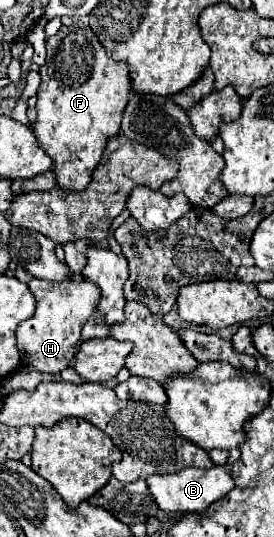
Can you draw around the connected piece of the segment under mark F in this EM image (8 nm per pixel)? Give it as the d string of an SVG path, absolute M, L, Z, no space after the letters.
M76 22L72 26L62 26L56 36L48 38L46 50L48 50L48 60L44 66L40 66L42 84L38 88L38 102L36 102L38 118L32 130L40 146L54 160L54 172L56 172L58 186L66 190L84 190L88 182L92 180L92 172L96 164L100 162L106 140L120 132L122 112L128 102L128 94L132 86L128 66L124 66L124 62L116 62L108 58L94 30L82 28Z

